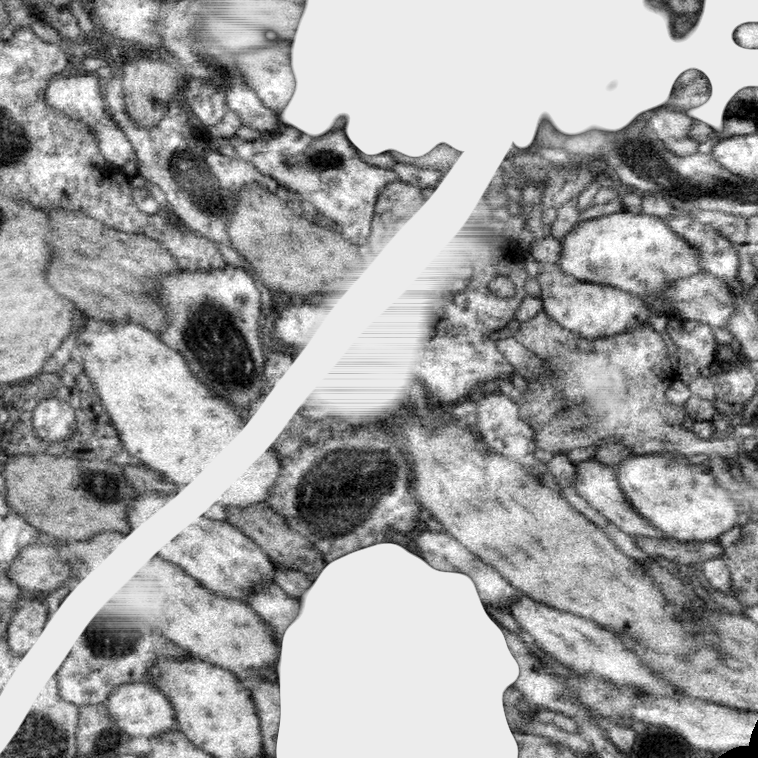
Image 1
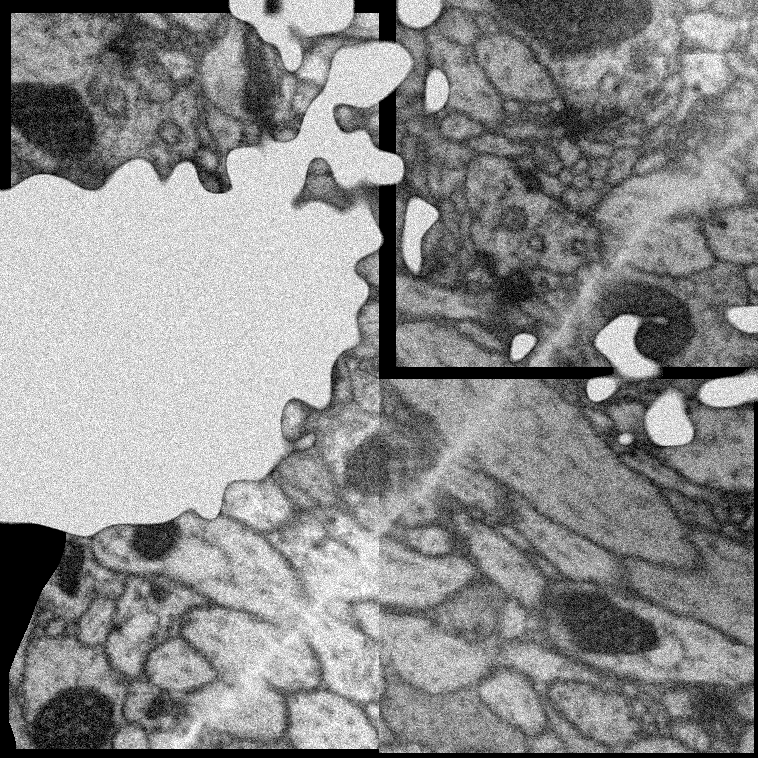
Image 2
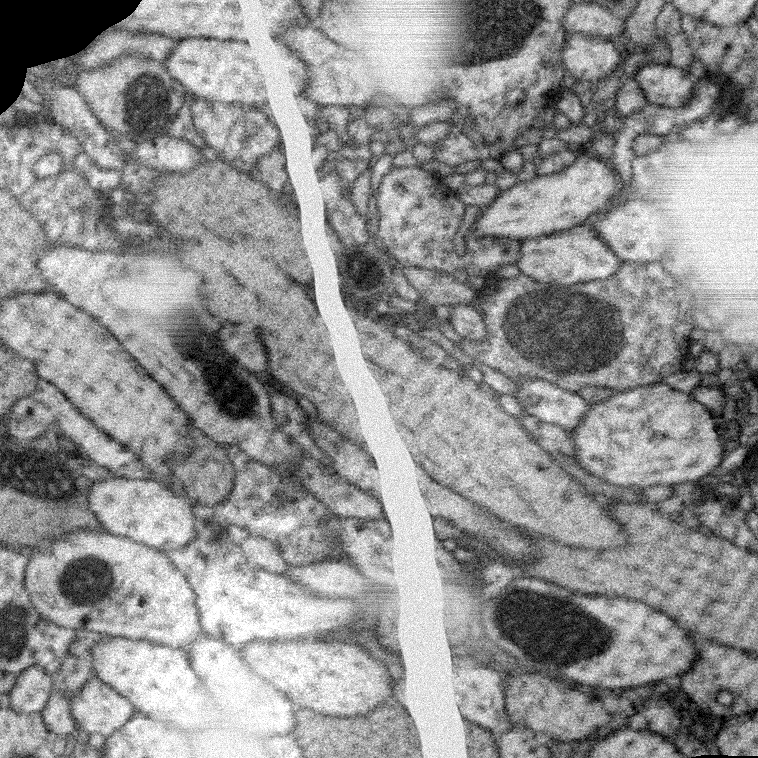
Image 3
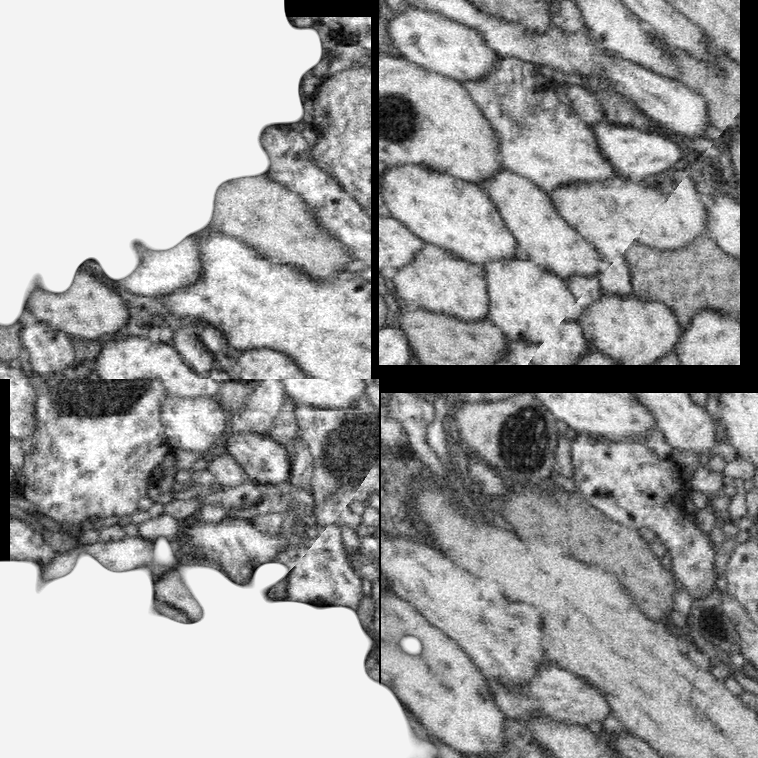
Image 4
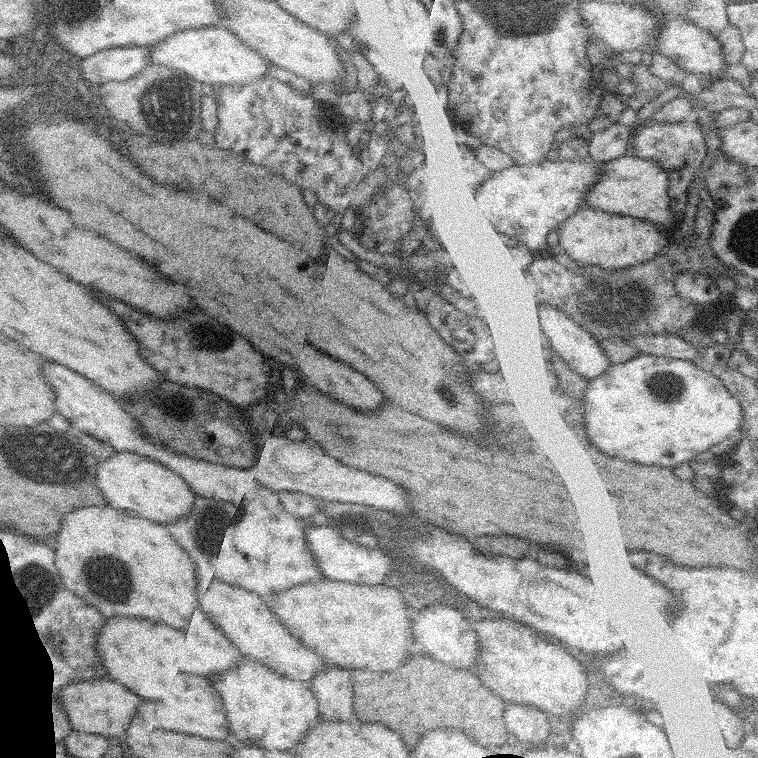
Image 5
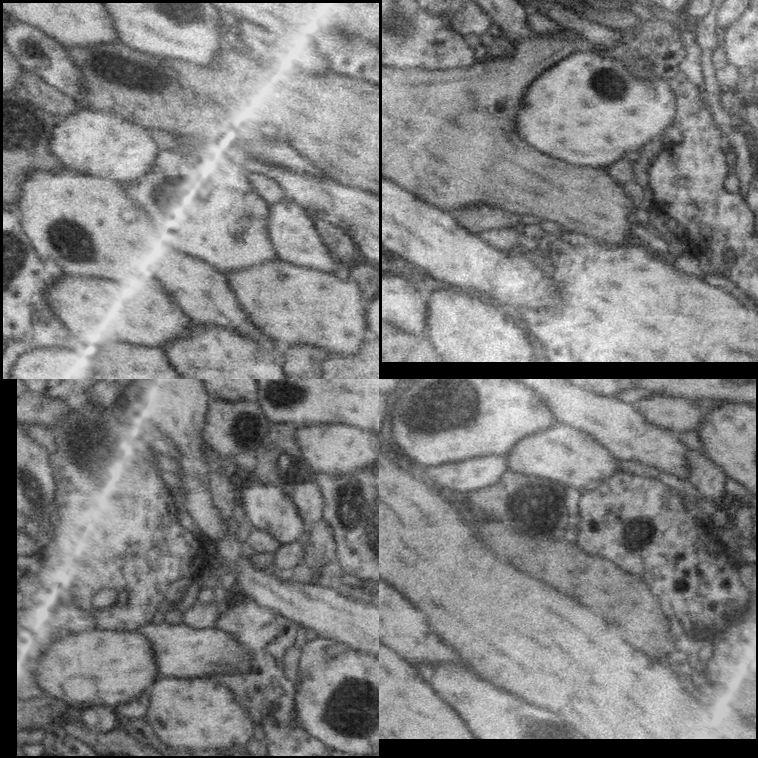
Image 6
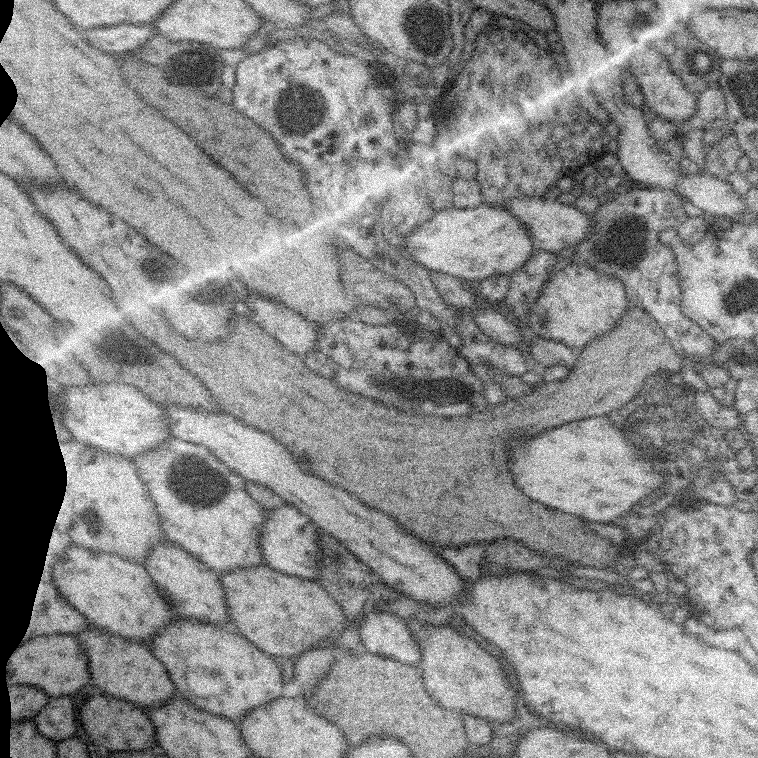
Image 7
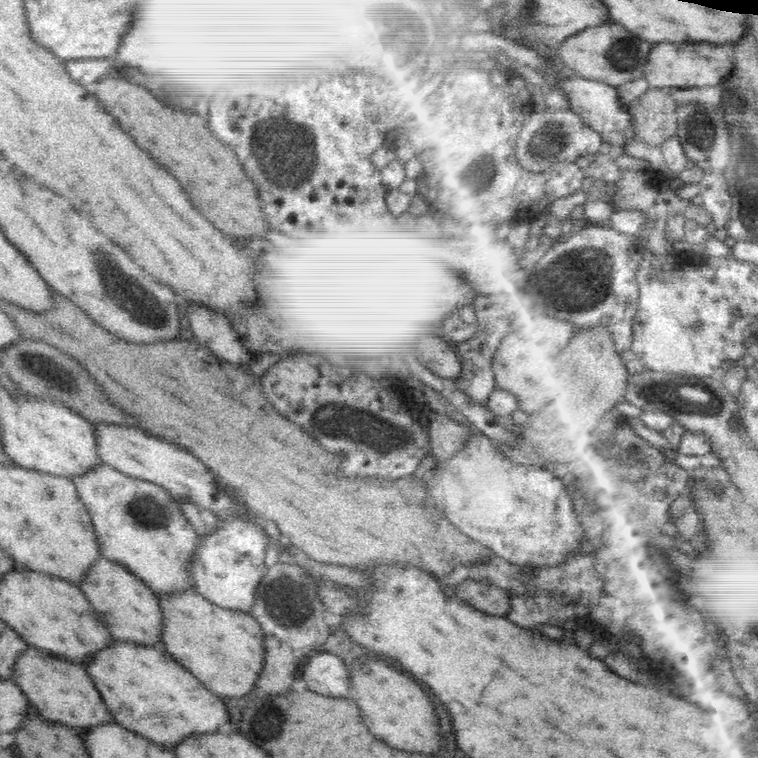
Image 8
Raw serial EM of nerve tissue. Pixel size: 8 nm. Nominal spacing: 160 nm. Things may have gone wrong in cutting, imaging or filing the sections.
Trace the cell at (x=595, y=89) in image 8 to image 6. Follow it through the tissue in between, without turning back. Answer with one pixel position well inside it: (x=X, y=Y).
(x=269, y=507)

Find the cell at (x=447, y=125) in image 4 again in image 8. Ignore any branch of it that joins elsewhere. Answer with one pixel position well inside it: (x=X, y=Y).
(x=41, y=520)

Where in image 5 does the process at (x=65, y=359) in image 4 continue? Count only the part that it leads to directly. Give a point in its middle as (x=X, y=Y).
(x=531, y=726)

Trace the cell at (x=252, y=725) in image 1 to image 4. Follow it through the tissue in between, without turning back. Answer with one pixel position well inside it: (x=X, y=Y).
(x=447, y=212)

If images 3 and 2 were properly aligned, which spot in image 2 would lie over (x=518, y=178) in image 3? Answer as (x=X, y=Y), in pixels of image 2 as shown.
(x=597, y=179)

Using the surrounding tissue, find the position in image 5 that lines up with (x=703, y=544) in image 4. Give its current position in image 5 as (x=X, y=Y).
(x=382, y=162)

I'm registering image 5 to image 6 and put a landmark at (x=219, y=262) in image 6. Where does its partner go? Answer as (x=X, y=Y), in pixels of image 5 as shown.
(x=237, y=578)

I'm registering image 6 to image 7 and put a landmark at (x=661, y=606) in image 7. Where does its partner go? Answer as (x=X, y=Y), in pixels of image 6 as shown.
(x=646, y=245)

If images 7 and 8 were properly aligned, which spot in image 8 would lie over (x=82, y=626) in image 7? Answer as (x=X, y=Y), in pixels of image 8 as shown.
(x=40, y=661)

